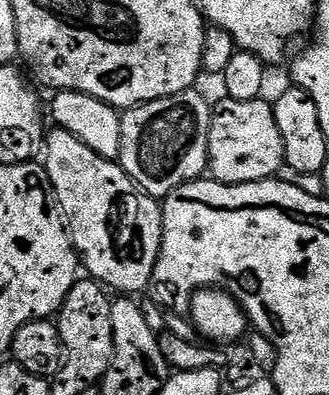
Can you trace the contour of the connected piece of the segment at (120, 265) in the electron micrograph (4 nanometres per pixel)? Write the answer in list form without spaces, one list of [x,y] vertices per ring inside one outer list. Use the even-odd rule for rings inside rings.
[[[58,128],[52,131],[45,138],[45,169],[82,269],[104,287],[112,291],[119,290],[115,292],[120,295],[139,296],[143,289],[151,286],[151,277],[161,252],[163,211],[160,203],[140,190],[118,161],[102,158],[97,152],[93,152],[93,148],[81,144],[81,140],[77,140],[77,136],[69,132]]]

